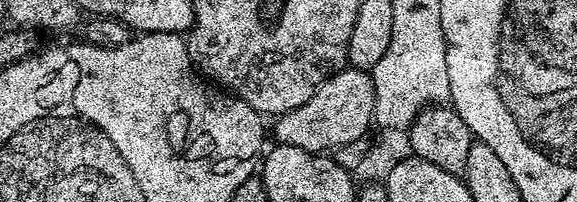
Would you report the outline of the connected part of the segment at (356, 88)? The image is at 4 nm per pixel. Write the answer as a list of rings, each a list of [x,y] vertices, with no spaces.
[[[343,68],[338,70],[292,112],[277,115],[278,122],[272,126],[279,143],[284,146],[299,146],[313,154],[333,152],[338,147],[365,139],[366,129],[374,122],[374,84],[371,75],[365,70]]]

